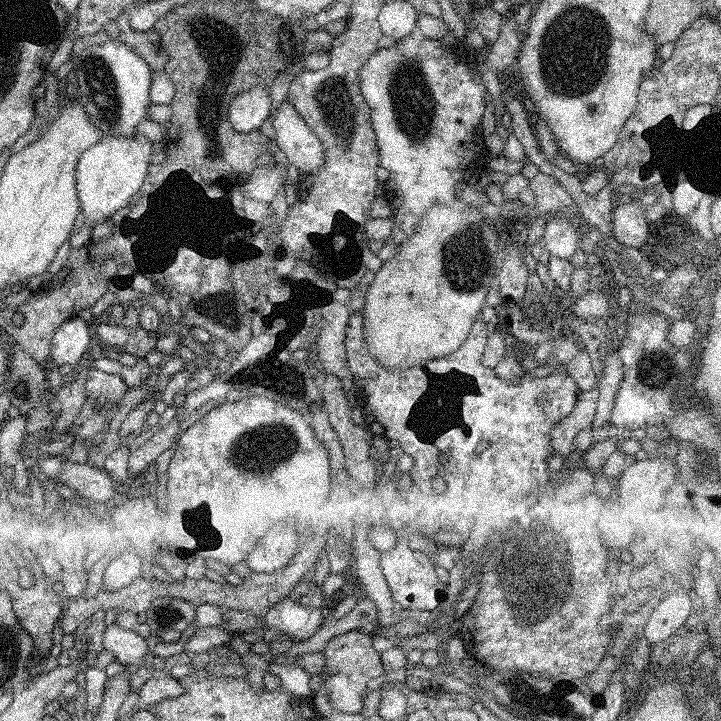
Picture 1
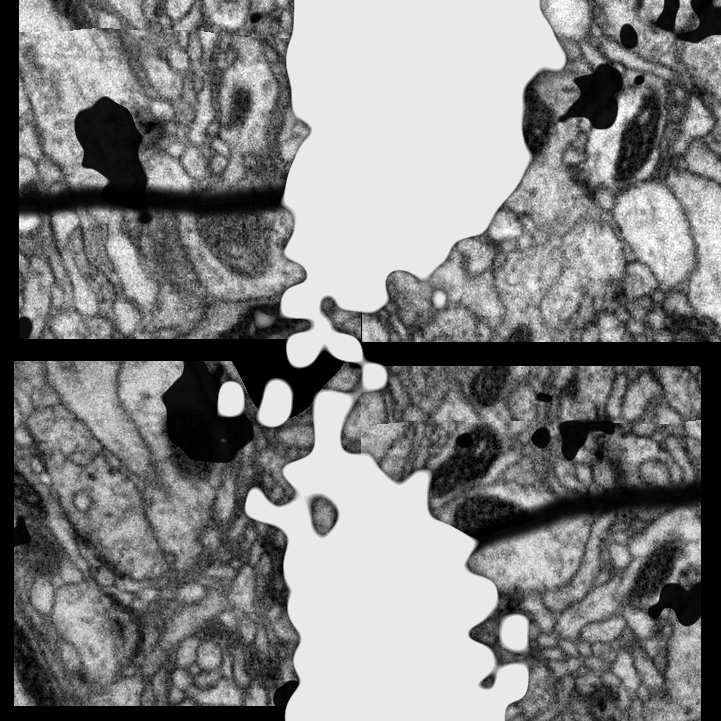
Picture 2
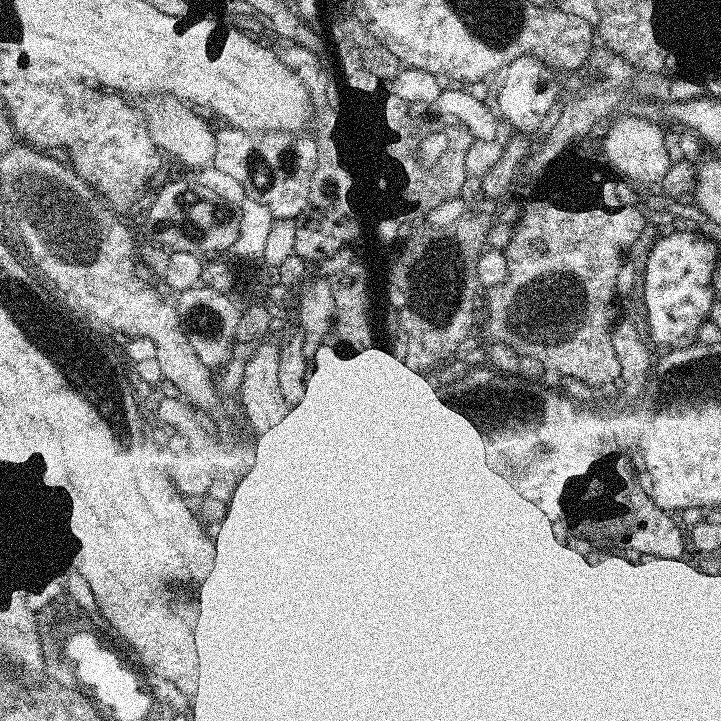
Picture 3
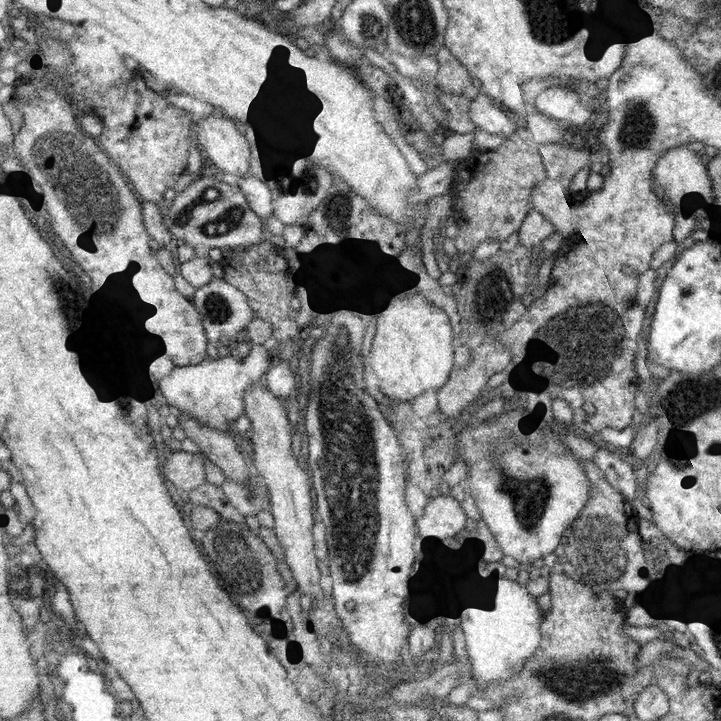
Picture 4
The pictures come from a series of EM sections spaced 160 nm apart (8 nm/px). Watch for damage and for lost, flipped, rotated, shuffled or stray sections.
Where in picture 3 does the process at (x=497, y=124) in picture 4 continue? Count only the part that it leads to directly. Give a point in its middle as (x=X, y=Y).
(x=414, y=85)

